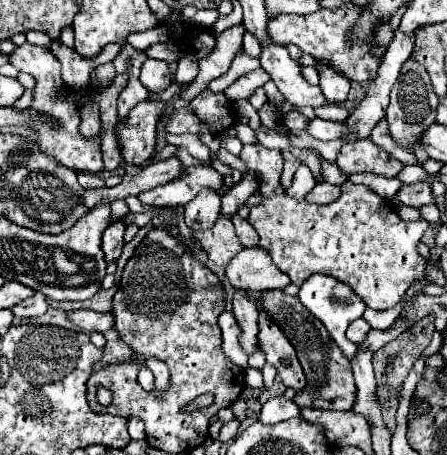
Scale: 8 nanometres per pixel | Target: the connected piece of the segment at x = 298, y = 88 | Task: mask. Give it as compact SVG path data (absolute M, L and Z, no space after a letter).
M270 43L268 47L262 49L260 63L262 63L262 69L270 73L276 87L284 93L286 101L292 103L294 107L322 107L322 105L344 107L344 101L328 103L326 97L322 97L320 87L312 87L302 79L300 65L292 61L286 47L278 47Z

